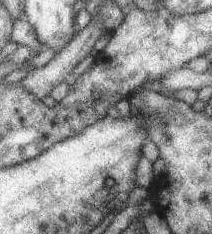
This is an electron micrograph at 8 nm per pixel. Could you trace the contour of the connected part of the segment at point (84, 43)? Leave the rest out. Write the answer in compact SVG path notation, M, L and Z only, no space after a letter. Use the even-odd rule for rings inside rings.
M90 18L89 24L78 30L78 33L61 50L55 52L43 67L34 68L21 79L19 84L43 102L49 102L49 92L71 73L93 48L93 44L103 34L103 24L95 18Z

